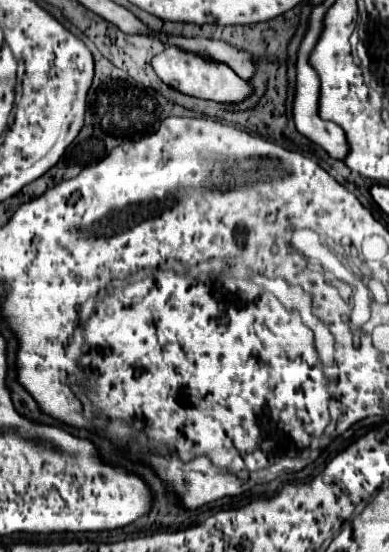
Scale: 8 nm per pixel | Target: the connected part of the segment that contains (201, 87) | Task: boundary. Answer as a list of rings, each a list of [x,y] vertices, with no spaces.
[[[170,46],[164,52],[160,52],[158,56],[154,56],[152,60],[152,68],[158,74],[158,78],[168,84],[174,90],[180,90],[182,94],[188,96],[196,96],[196,98],[204,98],[204,100],[214,100],[214,102],[240,102],[244,100],[252,88],[238,78],[230,66],[224,66],[222,62],[216,62],[212,58],[194,54],[194,52],[186,52],[182,48]]]

